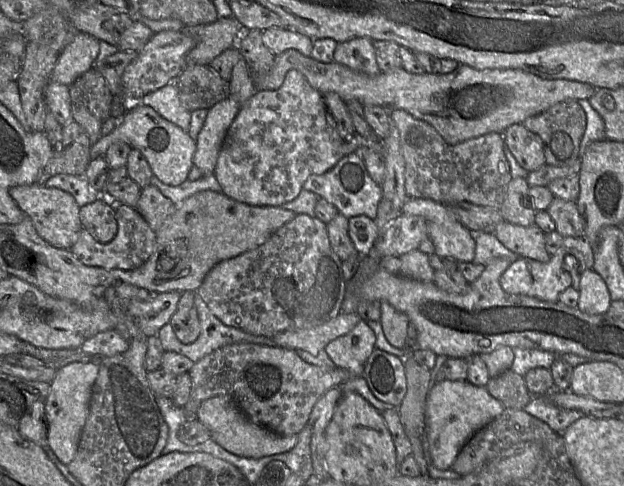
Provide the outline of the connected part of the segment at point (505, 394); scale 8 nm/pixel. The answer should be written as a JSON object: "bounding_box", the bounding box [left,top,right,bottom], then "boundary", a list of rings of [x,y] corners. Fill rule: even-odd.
{"bounding_box":[486,369,532,409],"boundary":[[[512,369],[491,378],[486,388],[506,408],[523,409],[532,398],[525,377]]]}

